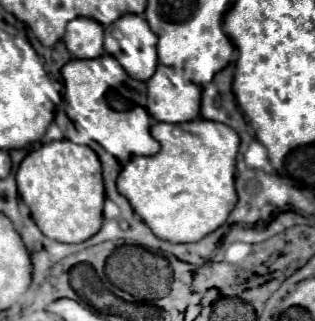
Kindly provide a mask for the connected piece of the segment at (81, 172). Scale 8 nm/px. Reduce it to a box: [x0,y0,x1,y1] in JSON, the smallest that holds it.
[16,139,104,243]

